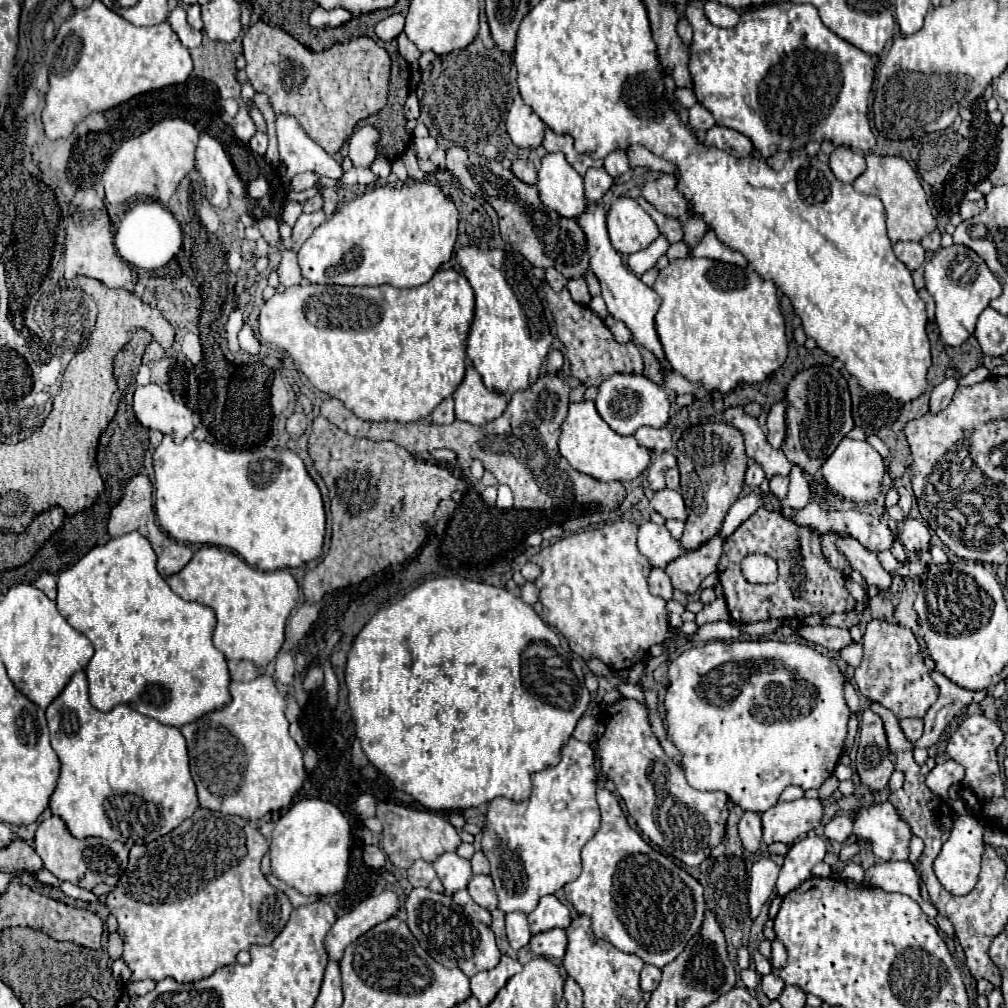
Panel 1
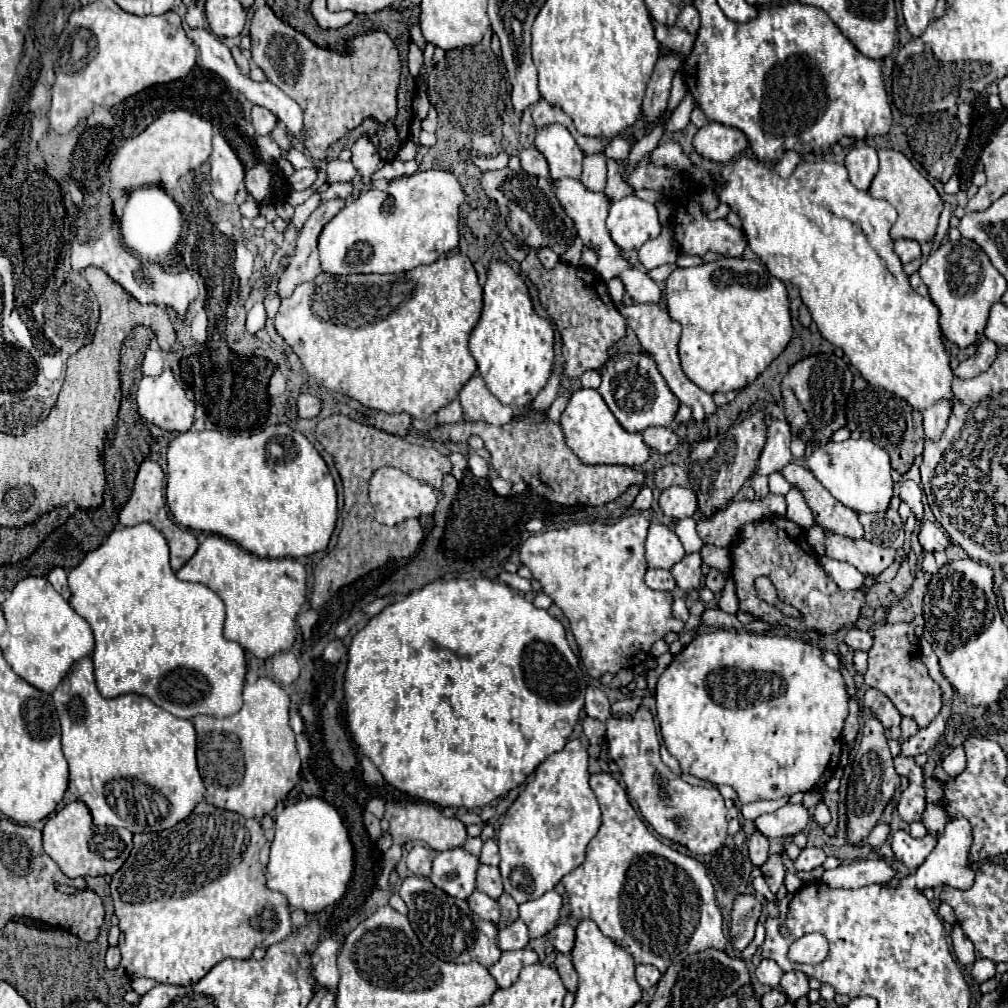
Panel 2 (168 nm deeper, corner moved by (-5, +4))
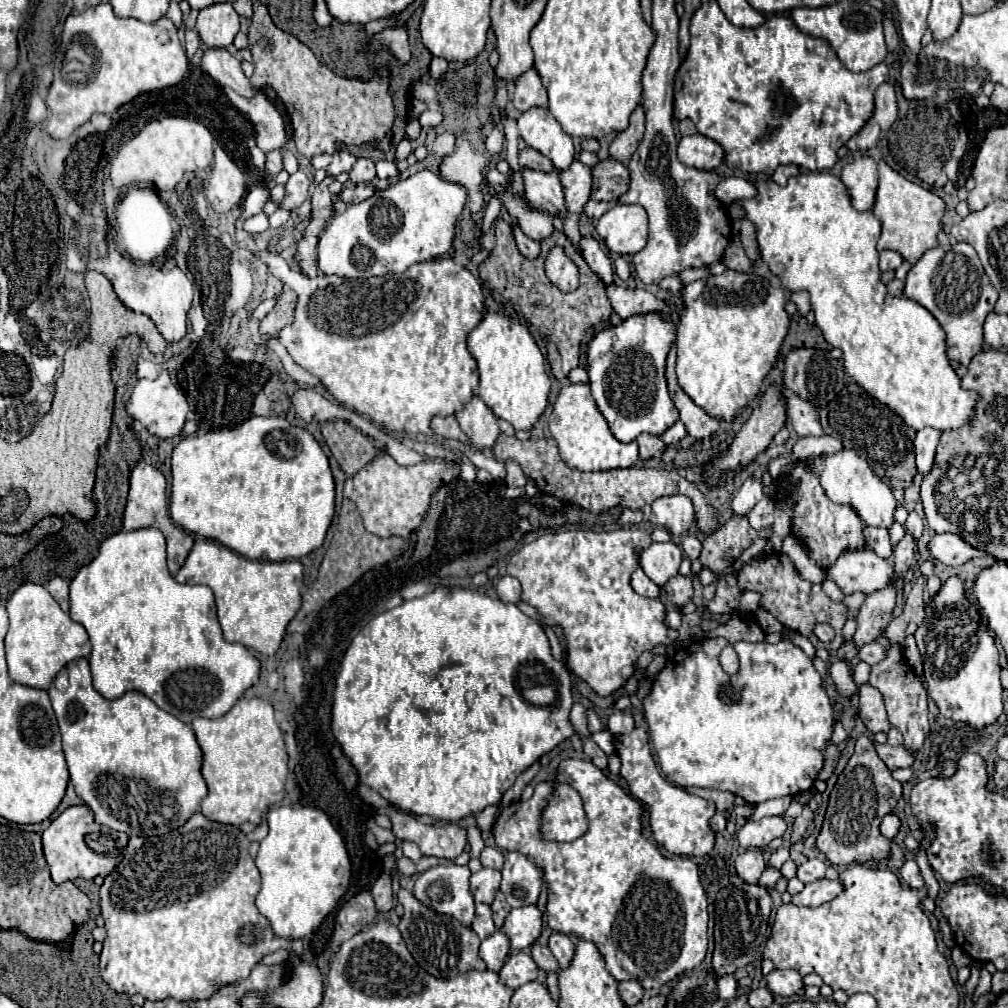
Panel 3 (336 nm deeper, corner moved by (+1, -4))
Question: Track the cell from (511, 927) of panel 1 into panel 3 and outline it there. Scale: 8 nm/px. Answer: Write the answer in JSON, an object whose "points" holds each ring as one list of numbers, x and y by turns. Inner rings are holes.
{"points":[[495,930,489,938,485,938,481,942,481,948,479,948,479,956,485,960,487,968,493,970,493,972,501,970,501,966,505,964,509,952,511,952,509,938,501,930]]}

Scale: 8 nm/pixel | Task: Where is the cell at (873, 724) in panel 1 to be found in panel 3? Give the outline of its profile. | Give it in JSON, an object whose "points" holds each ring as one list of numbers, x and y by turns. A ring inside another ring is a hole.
{"points":[[863,734,855,742,855,752,849,758,841,780,835,784,825,812,823,830,817,838,817,848,835,866,865,864,869,860,883,860,889,856,891,840,881,836,879,824,883,816,893,812,901,798,901,784,891,776,891,770,877,756,873,740]]}

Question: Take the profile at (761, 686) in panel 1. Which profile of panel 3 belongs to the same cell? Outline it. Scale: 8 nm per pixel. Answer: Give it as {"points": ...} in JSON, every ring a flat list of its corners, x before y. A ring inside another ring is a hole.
{"points":[[725,638,689,644,677,650,653,680,651,692,643,700,643,710,657,764,667,780,677,786,727,790,741,796,747,804,807,792,823,768,823,752,833,736,835,724,833,706,819,672,799,646,781,640,777,644,737,642,739,670,727,676,719,662,719,654,727,644]]}

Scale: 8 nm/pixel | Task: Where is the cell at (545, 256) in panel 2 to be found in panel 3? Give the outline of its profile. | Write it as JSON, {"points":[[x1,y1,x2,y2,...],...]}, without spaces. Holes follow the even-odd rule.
{"points":[[513,228,513,234,515,234,515,240,517,240,517,246,519,246,519,252,529,258,529,260,535,260,541,252,541,244,537,240,531,240,529,236,525,236,519,228]]}

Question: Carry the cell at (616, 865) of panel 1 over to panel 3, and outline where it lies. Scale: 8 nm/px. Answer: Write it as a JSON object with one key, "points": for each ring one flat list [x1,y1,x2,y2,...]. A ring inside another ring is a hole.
{"points":[[565,760,555,776,559,782,571,784,583,798,583,808,589,818,589,830,585,836,571,844,545,842,539,834,541,810,551,796,551,782,535,786,531,800,515,802,507,810,499,812,493,824,493,836,503,850,525,852,537,866,545,870,545,882,549,884,547,896,547,924,551,930,563,934,575,934,591,940,607,962,607,970,615,980,639,980,645,990,661,988,677,976,697,968,707,952,707,896,699,880,699,868,691,858,675,856,665,858,655,844,641,834,641,804,629,796,623,788,611,782,593,762]]}

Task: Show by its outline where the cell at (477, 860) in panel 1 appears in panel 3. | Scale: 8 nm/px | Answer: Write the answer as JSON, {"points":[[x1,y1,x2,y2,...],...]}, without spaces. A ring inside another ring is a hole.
{"points":[[483,848,479,860,481,860,481,864,485,868,495,868,495,870,503,868,503,854,499,850,495,850,495,848]]}

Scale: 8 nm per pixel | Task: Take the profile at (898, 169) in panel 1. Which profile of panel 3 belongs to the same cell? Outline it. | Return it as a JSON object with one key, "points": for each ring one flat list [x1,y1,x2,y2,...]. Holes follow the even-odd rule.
{"points":[[879,162,879,186,877,186,877,196,875,204,871,210,883,226,877,250,895,250,899,252,905,260,917,262,927,250,937,246,937,234,941,230,939,222,945,212,945,202,933,194,931,190,905,180,901,174,897,174,893,168,887,166,887,162]]}

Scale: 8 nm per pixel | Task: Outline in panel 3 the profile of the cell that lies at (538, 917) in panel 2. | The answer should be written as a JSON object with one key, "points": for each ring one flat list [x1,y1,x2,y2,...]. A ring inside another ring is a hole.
{"points":[[531,904,513,908,505,918,501,930,509,936,513,950,523,950,535,944,535,940,541,936,541,928,543,928,541,910]]}

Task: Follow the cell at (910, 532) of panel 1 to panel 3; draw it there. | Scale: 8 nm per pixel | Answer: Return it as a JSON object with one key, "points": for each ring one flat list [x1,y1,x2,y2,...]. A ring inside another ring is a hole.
{"points":[[955,534,931,536,931,540,927,542,927,550,935,560,939,560,947,566,961,566,975,556,985,556,985,552,971,548,963,538,959,538]]}

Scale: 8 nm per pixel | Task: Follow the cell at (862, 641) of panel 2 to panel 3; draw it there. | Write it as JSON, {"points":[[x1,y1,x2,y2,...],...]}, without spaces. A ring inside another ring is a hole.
{"points":[[877,642,865,644,865,648,857,650,857,656,859,656,859,660,873,666,873,664,877,664,877,662,881,662,885,658,885,648,881,644,877,644]]}

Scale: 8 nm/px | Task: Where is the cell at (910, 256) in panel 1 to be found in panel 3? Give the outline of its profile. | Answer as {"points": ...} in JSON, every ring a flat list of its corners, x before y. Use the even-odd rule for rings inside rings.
{"points":[[883,250,881,252,879,266,881,266,883,272,885,270,897,270,901,266,901,262,903,262,903,256,899,252,893,252,893,250]]}

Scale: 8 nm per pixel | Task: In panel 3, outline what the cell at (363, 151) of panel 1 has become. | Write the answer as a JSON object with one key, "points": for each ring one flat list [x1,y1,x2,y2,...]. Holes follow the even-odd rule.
{"points":[[359,158,359,160,355,162,355,166,351,168,351,172,349,172,349,178,351,178,351,182,355,182,355,184,361,184,361,182,369,184,369,182,375,178,375,164,373,164,373,160,369,160,369,158]]}

